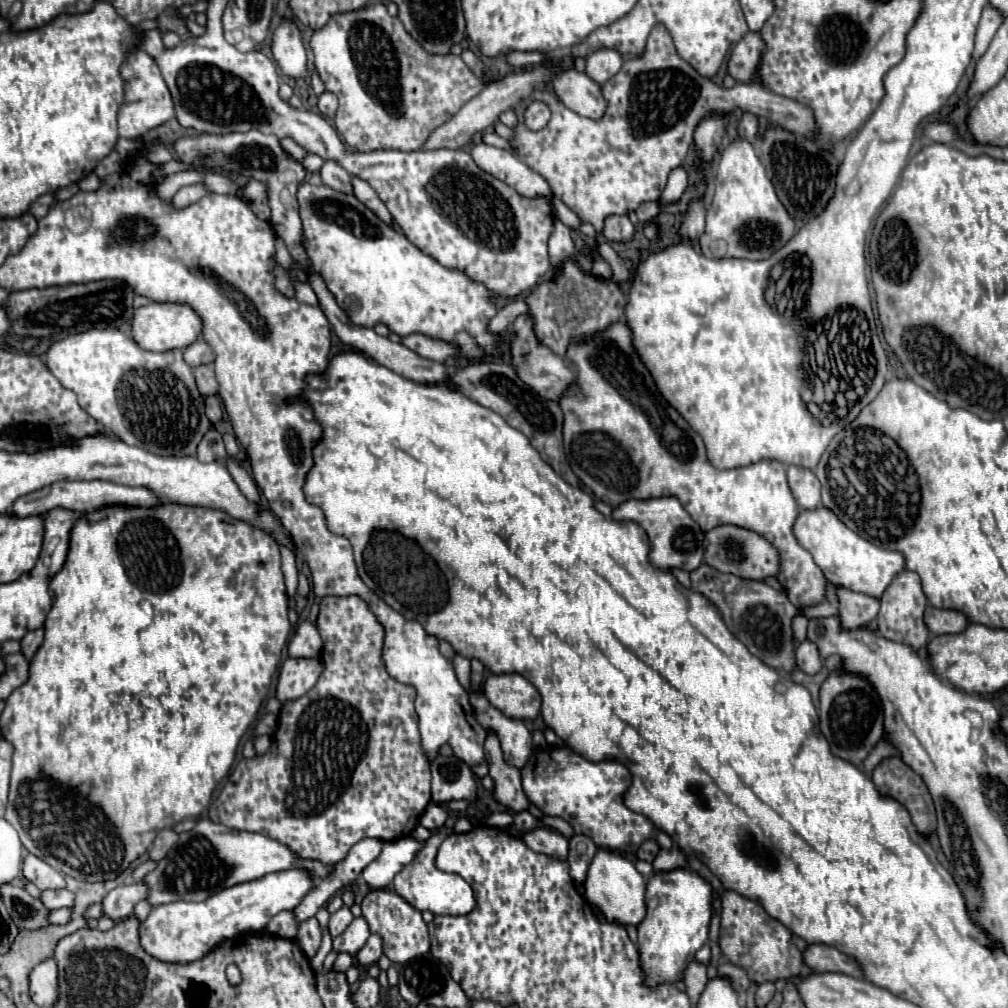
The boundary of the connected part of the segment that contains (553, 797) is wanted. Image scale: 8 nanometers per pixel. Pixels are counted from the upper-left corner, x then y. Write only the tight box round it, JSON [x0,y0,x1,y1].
[522,746,672,854]

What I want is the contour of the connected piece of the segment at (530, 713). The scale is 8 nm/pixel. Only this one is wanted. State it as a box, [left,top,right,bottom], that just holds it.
[484,674,542,720]

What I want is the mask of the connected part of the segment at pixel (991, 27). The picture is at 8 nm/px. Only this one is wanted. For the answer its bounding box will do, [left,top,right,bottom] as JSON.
[974,4,1004,58]

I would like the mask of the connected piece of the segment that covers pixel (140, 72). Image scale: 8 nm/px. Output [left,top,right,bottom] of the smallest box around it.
[118,48,174,138]

